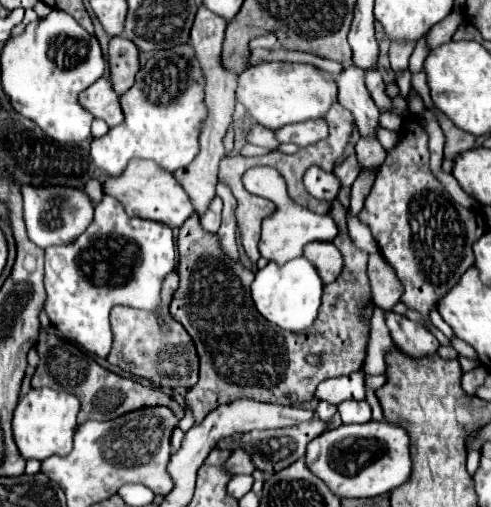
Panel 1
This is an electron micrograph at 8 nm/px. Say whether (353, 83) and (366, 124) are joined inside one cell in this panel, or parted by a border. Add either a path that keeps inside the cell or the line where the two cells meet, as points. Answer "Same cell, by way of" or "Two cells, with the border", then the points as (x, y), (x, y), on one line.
Same cell, by way of (365, 124)

